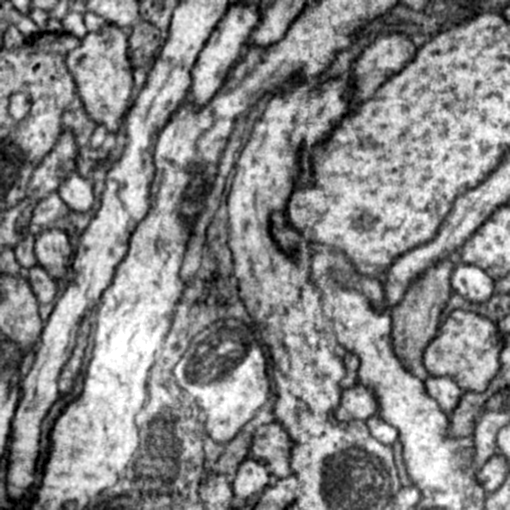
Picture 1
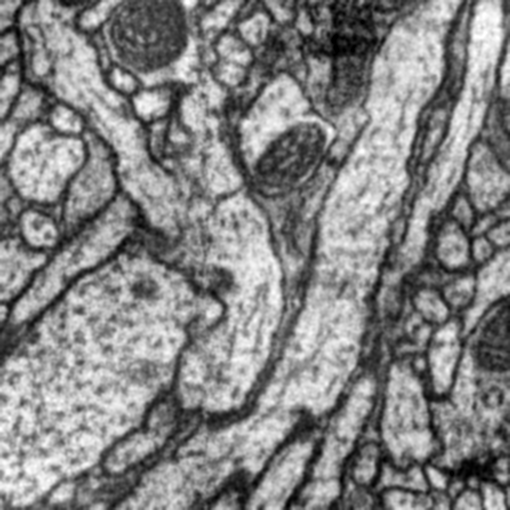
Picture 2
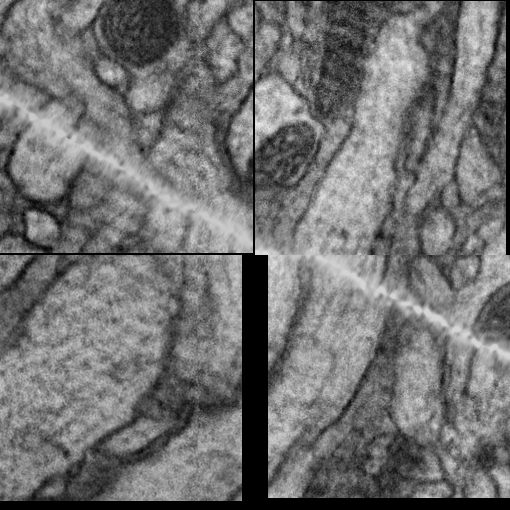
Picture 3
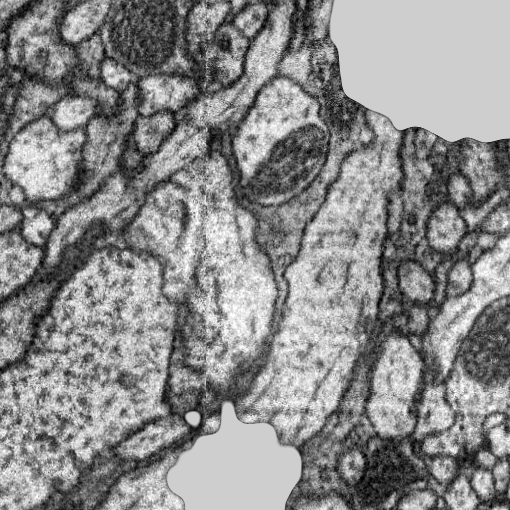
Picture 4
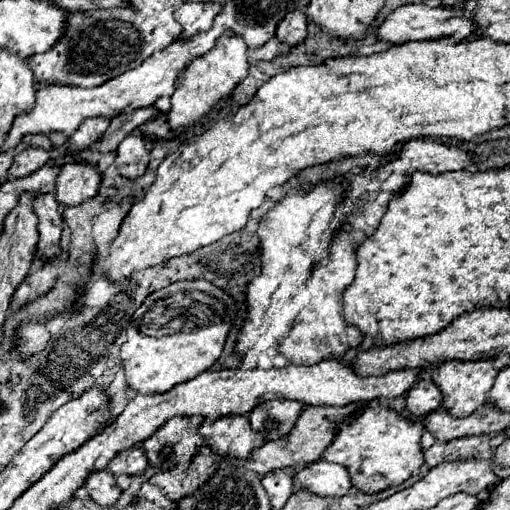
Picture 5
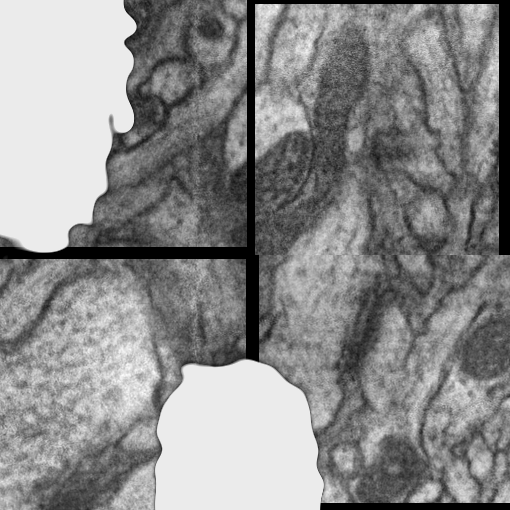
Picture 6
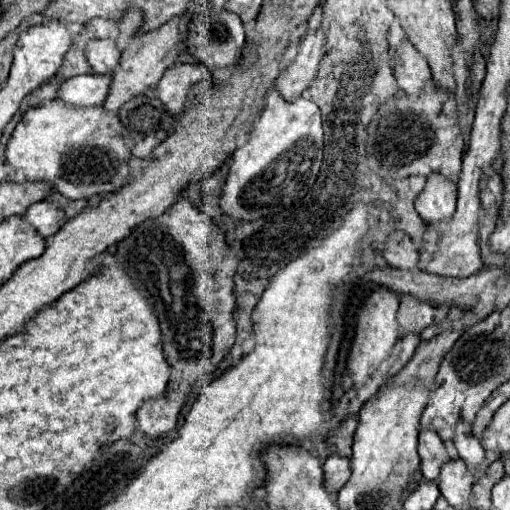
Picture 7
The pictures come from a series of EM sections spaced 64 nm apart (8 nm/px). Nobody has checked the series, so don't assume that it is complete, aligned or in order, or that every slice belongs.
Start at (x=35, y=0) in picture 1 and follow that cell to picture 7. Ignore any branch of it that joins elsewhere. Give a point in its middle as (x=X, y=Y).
(x=456, y=478)

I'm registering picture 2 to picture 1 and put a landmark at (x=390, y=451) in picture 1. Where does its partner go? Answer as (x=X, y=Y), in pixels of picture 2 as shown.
(x=116, y=62)

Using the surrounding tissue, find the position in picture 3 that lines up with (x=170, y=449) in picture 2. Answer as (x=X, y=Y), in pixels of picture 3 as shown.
(x=162, y=442)

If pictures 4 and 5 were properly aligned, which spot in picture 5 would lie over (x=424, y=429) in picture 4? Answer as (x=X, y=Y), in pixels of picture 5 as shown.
(x=206, y=17)

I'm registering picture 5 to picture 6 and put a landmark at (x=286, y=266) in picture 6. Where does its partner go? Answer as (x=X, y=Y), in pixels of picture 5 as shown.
(x=241, y=225)

